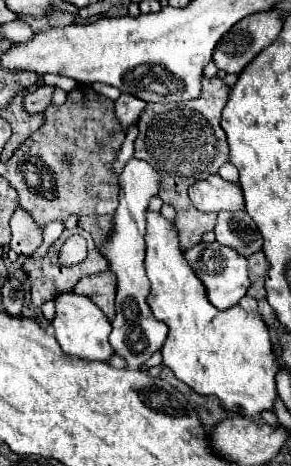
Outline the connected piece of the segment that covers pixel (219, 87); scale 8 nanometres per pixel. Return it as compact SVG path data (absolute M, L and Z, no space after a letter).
M201 77L201 95L185 103L147 103L139 117L139 135L135 139L135 157L147 161L161 173L161 199L175 207L175 227L179 229L181 249L201 243L207 231L215 229L217 217L201 213L189 201L187 189L199 179L217 173L229 159L229 145L221 127L221 111L227 103L229 87L223 79Z

